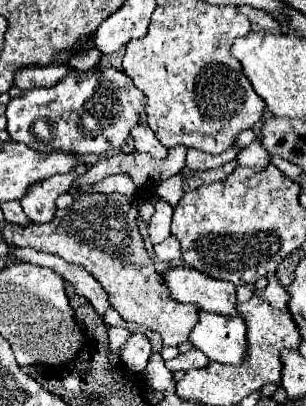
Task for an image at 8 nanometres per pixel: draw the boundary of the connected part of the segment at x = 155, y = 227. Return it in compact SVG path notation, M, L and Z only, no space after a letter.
M158 199L154 207L156 207L156 213L150 219L148 235L150 235L150 241L156 245L156 243L164 241L170 235L170 223L172 223L172 211L174 209L164 199Z

